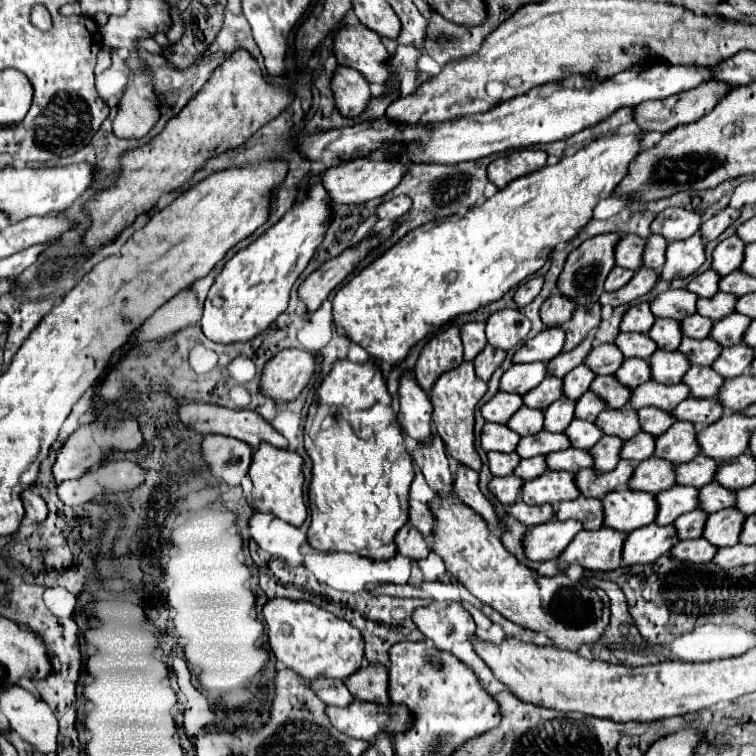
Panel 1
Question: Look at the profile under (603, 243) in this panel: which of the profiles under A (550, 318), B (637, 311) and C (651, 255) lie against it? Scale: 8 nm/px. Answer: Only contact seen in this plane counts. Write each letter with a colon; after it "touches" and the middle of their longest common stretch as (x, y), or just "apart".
A: touches (567, 296)
B: apart
C: apart

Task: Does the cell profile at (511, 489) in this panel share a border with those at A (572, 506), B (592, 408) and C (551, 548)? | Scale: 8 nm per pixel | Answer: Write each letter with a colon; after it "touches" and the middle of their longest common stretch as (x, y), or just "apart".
A: apart
B: apart
C: apart

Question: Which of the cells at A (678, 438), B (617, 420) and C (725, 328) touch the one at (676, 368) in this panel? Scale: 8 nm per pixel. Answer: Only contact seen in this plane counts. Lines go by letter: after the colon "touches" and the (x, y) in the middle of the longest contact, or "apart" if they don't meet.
A: apart
B: apart
C: apart

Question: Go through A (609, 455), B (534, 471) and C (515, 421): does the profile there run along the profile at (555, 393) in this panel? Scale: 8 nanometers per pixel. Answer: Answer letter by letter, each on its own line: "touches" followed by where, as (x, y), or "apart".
A: apart
B: apart
C: touches (533, 407)

